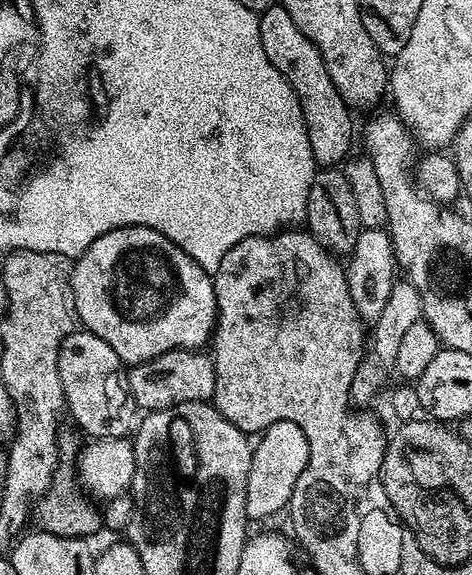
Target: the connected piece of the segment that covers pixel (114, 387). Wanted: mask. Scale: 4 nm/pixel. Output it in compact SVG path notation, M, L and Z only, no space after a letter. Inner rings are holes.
M78 329L62 341L58 349L58 374L61 377L67 414L85 431L89 440L122 439L129 434L128 419L120 415L130 396L126 386L126 367L118 353L93 331Z

